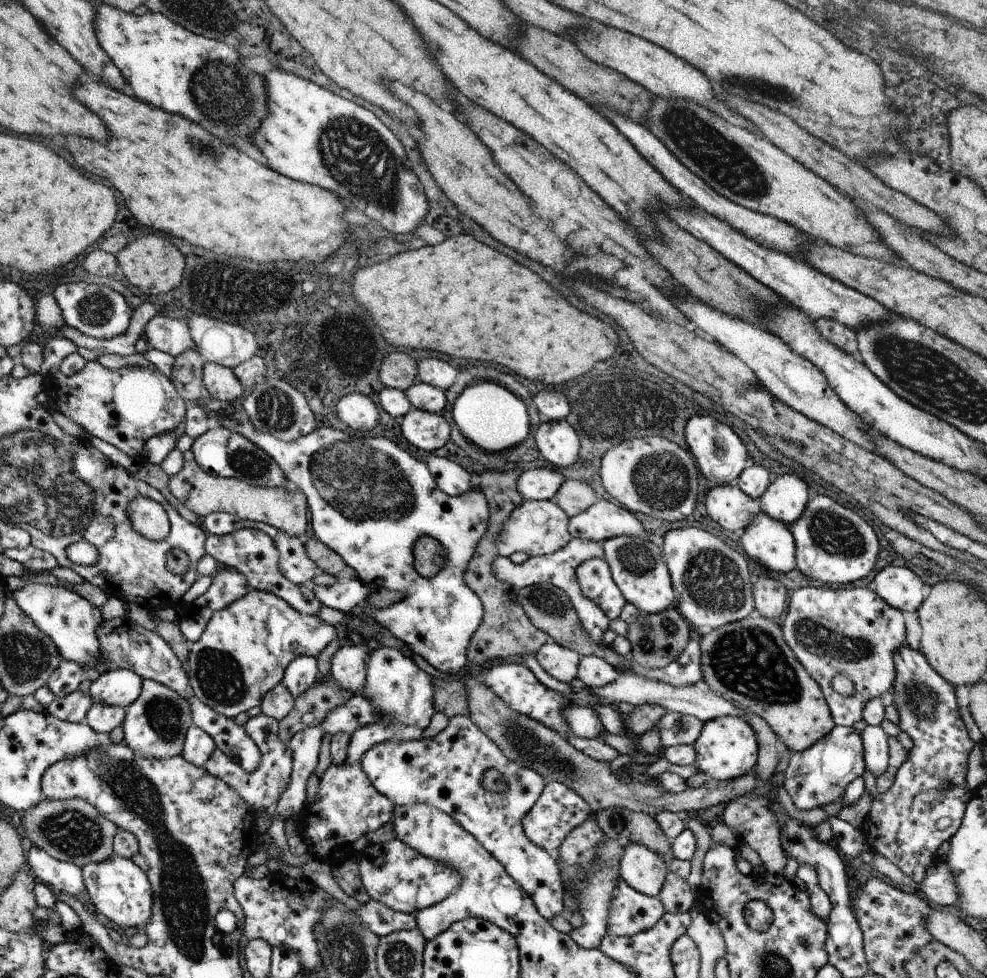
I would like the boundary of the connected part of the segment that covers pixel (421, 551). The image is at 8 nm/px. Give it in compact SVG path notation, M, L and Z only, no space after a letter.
M428 536L417 539L413 545L413 562L415 570L422 577L436 575L445 563L440 542Z

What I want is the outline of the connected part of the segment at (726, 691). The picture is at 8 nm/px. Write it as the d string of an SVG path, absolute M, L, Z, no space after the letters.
M765 617L744 618L699 638L702 681L712 693L760 716L792 752L803 752L836 726L822 690L784 641L781 627Z

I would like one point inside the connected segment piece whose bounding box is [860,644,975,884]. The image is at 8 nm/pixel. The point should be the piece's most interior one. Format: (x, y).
(924, 807)

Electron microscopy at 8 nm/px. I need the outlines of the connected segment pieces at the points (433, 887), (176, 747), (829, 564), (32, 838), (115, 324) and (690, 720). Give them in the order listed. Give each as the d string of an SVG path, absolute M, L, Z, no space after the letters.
M398 838L384 844L369 843L362 856L358 868L363 888L371 900L379 901L395 912L416 914L436 905L445 900L461 881L452 868L421 856Z
M151 679L143 680L142 695L127 711L127 720L123 721L124 744L135 754L156 759L168 759L181 755L186 734L194 725L191 716L191 704L187 698L166 685Z
M811 495L802 516L789 528L795 539L797 569L824 584L848 584L874 568L881 546L872 526L858 514L823 495Z
M46 798L24 812L22 826L26 831L26 845L35 845L50 853L55 860L78 865L80 868L89 863L102 863L114 855L114 822L108 821L86 800L74 798L54 801Z
M84 281L60 284L55 289L53 296L62 310L66 326L99 340L113 339L116 335L128 332L132 310L118 292L107 286L87 284Z
M676 712L667 713L657 726L662 747L675 745L694 745L703 730L703 723L694 716Z

